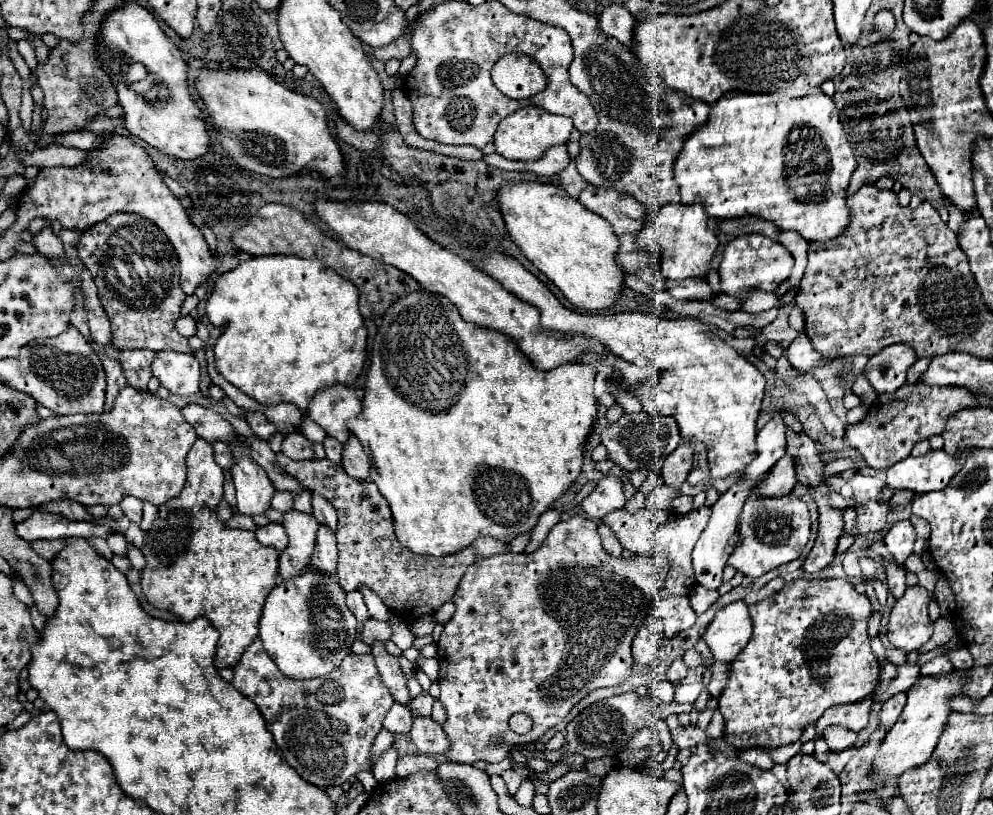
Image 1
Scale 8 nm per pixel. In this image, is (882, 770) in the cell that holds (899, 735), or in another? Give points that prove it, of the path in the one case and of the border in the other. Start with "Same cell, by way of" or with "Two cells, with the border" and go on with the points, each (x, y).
Same cell, by way of (899, 754)

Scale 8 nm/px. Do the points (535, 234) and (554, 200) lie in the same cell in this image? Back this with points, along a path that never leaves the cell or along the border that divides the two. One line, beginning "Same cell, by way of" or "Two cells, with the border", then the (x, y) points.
Same cell, by way of (553, 232)

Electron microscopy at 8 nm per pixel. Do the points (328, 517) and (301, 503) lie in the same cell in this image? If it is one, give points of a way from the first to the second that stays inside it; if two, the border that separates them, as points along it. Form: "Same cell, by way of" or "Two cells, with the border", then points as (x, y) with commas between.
Two cells, with the border (312, 494), (312, 514)

